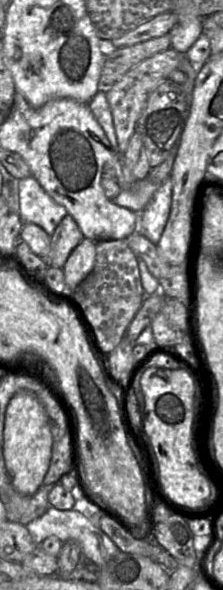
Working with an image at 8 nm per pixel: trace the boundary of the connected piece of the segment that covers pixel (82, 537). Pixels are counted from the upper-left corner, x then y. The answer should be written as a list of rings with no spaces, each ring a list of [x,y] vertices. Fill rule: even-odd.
[[[49,506],[42,516],[32,520],[25,527],[36,545],[40,545],[49,536],[55,536],[61,542],[76,541],[80,546],[81,554],[90,559],[98,568],[101,568],[120,552],[101,529],[96,527],[85,514],[76,509],[58,510]]]

